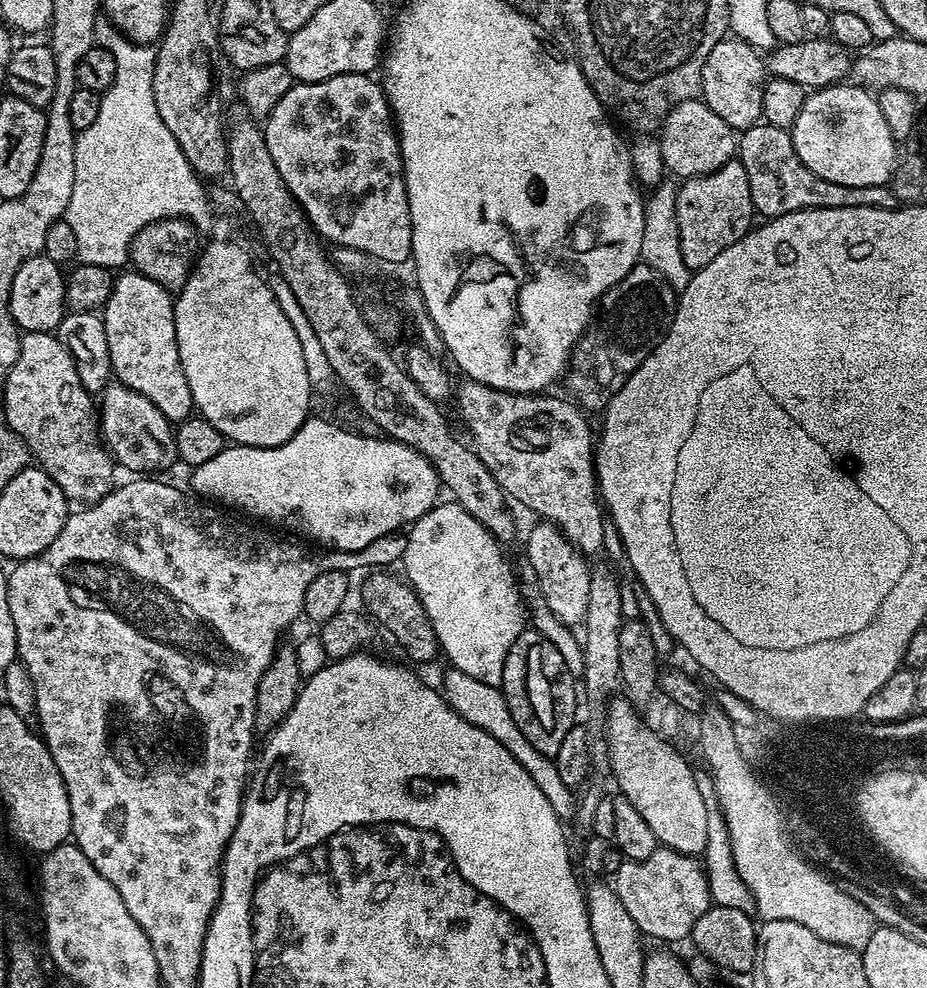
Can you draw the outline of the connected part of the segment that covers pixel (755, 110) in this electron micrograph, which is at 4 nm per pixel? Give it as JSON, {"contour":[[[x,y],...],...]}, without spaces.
{"contour":[[[727,36],[715,44],[702,68],[700,98],[734,130],[752,127],[761,119],[766,64],[761,53],[744,40]]]}

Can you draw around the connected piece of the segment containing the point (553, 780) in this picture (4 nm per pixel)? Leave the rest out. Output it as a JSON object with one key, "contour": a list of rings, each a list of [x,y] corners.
{"contour":[[[447,667],[444,674],[444,682],[440,685],[442,695],[448,705],[465,718],[466,722],[471,725],[478,726],[479,729],[486,730],[492,737],[498,739],[510,754],[517,758],[518,762],[530,778],[538,785],[538,790],[542,794],[546,794],[546,800],[553,807],[554,812],[558,814],[562,822],[569,822],[576,812],[576,804],[574,802],[573,791],[562,782],[559,777],[558,768],[555,761],[544,754],[539,753],[530,746],[530,742],[526,741],[526,736],[518,729],[517,723],[514,722],[513,716],[510,714],[508,703],[504,698],[504,693],[500,688],[492,687],[488,683],[478,682],[477,679],[470,678],[468,674],[463,674],[460,670],[453,667]]]}

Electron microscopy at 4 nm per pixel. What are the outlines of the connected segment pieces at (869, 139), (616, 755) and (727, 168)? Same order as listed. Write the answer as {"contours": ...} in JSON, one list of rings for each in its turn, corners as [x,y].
{"contours":[[[[841,82],[809,91],[790,131],[798,158],[826,182],[838,182],[838,186],[878,186],[887,185],[892,179],[898,140],[890,134],[875,95],[866,87]]],[[[612,698],[607,701],[608,721],[604,724],[603,735],[608,746],[607,767],[612,768],[612,776],[620,787],[619,795],[629,800],[631,806],[638,810],[654,832],[654,838],[660,846],[682,855],[699,857],[706,846],[706,809],[701,792],[695,781],[693,765],[688,765],[662,737],[655,727],[640,720],[637,705],[627,698]]],[[[739,159],[727,160],[721,168],[705,176],[687,177],[676,190],[676,213],[678,242],[689,270],[706,266],[706,262],[714,262],[726,246],[734,246],[738,238],[752,231],[752,210],[750,178],[746,178],[746,166],[742,166]]]]}

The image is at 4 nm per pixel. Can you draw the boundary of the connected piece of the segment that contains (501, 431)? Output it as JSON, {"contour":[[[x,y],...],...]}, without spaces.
{"contour":[[[467,378],[461,379],[461,384],[458,385],[458,383],[455,385],[454,388],[454,401],[456,400],[456,404],[458,407],[460,407],[460,416],[462,419],[464,419],[464,424],[466,427],[468,427],[468,432],[470,435],[472,435],[472,440],[470,439],[471,447],[475,450],[475,452],[478,454],[478,458],[480,461],[484,463],[486,466],[486,470],[490,470],[490,474],[494,474],[494,478],[498,482],[498,486],[502,486],[502,490],[504,491],[505,496],[511,498],[513,501],[516,500],[518,503],[521,504],[524,508],[529,508],[530,511],[533,512],[534,515],[536,515],[536,518],[539,518],[541,521],[555,524],[557,528],[559,528],[560,533],[564,535],[565,538],[568,539],[572,543],[573,548],[576,549],[577,552],[580,553],[581,556],[585,558],[591,558],[591,556],[596,556],[599,554],[600,551],[604,548],[604,524],[606,528],[606,516],[605,513],[602,511],[601,503],[598,501],[598,489],[596,487],[596,472],[594,469],[594,432],[592,429],[592,432],[590,429],[588,429],[588,420],[583,411],[571,399],[565,398],[566,400],[559,400],[556,396],[548,396],[552,394],[533,394],[530,396],[520,396],[517,394],[517,392],[503,392],[502,390],[498,390],[497,388],[491,388],[490,386],[486,386],[485,384],[478,384],[475,383]]]}

